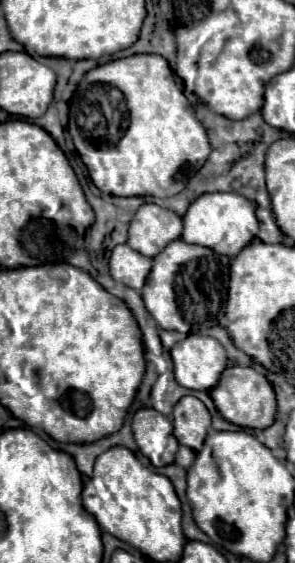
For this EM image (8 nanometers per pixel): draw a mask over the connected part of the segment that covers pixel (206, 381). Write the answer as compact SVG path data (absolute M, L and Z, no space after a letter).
M189 334L171 348L175 378L189 390L211 390L227 366L225 348L211 336Z

